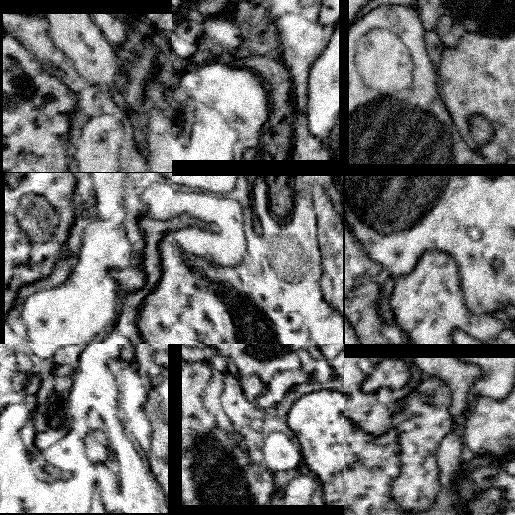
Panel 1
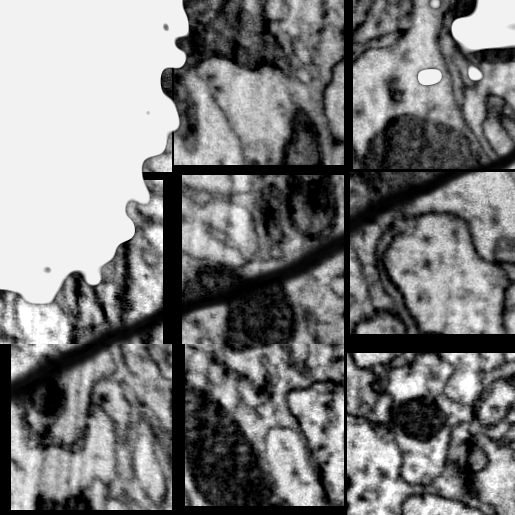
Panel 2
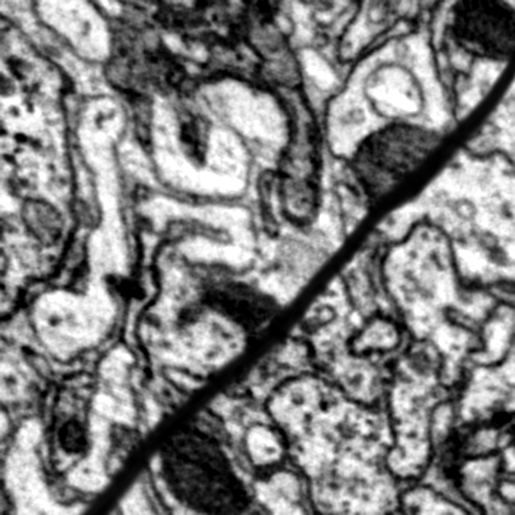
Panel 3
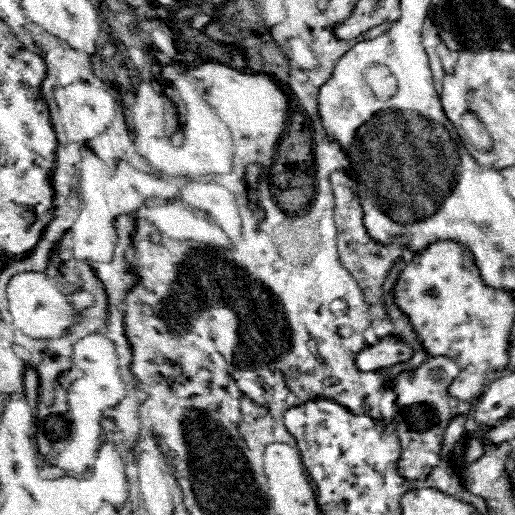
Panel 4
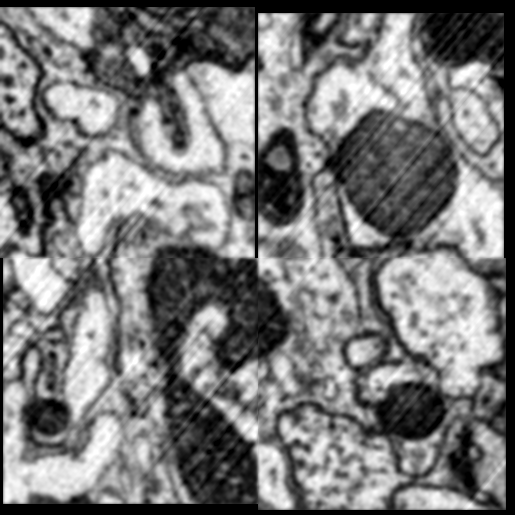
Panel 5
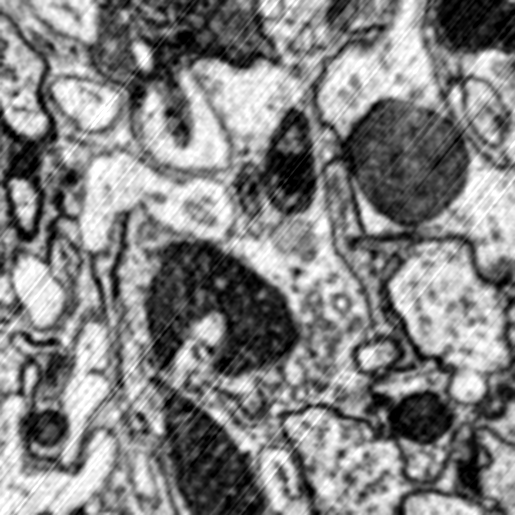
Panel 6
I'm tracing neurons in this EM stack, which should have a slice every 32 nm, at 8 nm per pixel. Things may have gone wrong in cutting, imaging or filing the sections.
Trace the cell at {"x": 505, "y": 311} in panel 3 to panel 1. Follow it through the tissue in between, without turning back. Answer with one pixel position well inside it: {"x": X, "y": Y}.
{"x": 500, "y": 369}

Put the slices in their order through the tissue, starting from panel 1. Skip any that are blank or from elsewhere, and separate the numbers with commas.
1, 3, 4, 2, 6, 5

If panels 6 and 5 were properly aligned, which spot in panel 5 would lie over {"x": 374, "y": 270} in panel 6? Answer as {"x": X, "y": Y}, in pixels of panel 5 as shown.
{"x": 364, "y": 265}

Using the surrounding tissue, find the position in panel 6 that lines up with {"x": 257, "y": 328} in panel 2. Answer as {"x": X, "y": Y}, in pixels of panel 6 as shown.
{"x": 255, "y": 340}

